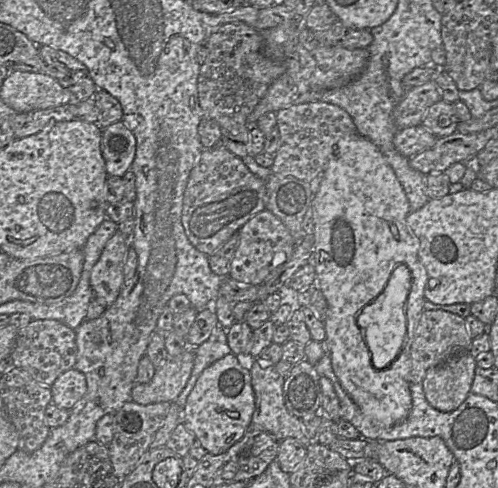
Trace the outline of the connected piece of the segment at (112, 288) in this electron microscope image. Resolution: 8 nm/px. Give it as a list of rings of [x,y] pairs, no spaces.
[[[117,230],[91,270],[94,299],[106,308],[115,302],[124,286],[123,270],[129,247],[128,238]]]

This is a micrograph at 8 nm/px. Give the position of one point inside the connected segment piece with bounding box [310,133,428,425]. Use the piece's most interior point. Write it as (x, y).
(359, 196)

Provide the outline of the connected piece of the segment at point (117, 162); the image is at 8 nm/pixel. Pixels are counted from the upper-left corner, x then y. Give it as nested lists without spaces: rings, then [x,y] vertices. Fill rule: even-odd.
[[[122,120],[105,127],[101,133],[101,152],[107,175],[122,177],[135,158],[136,138]]]

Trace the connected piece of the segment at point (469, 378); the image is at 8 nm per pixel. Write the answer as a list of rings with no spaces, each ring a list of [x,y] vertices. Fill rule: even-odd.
[[[460,351],[428,369],[422,382],[427,401],[441,412],[456,410],[471,393],[476,367],[476,357]]]

